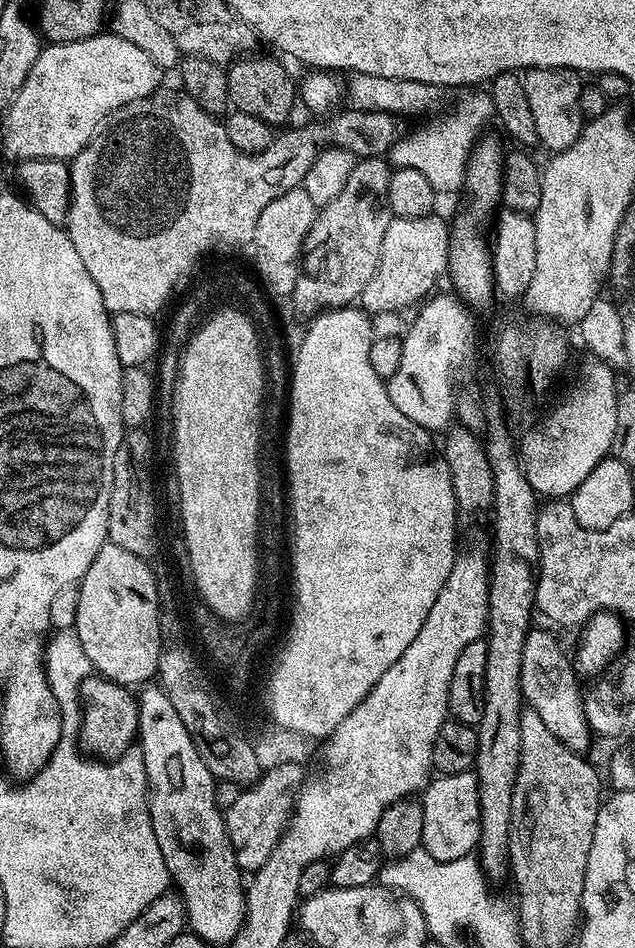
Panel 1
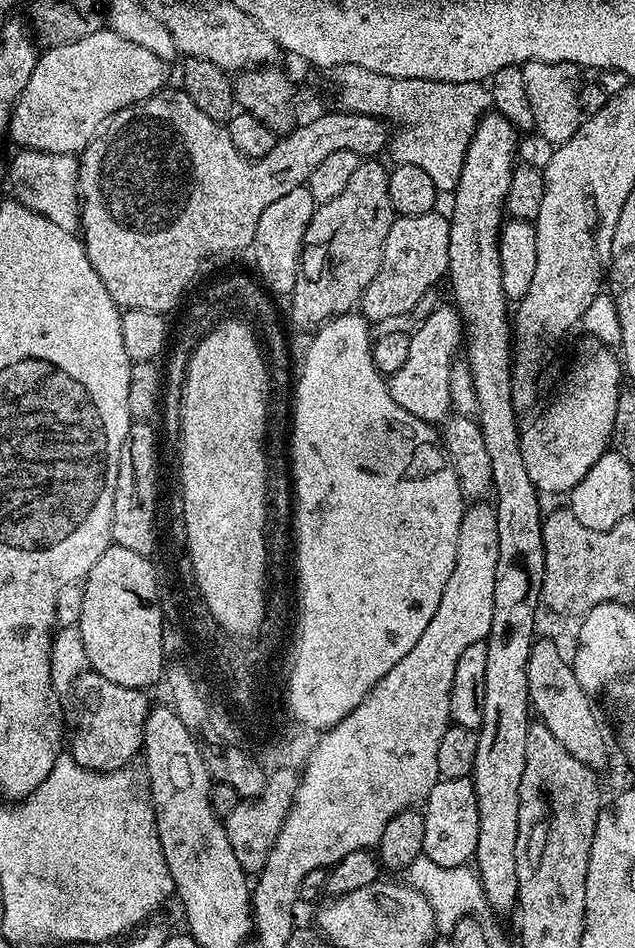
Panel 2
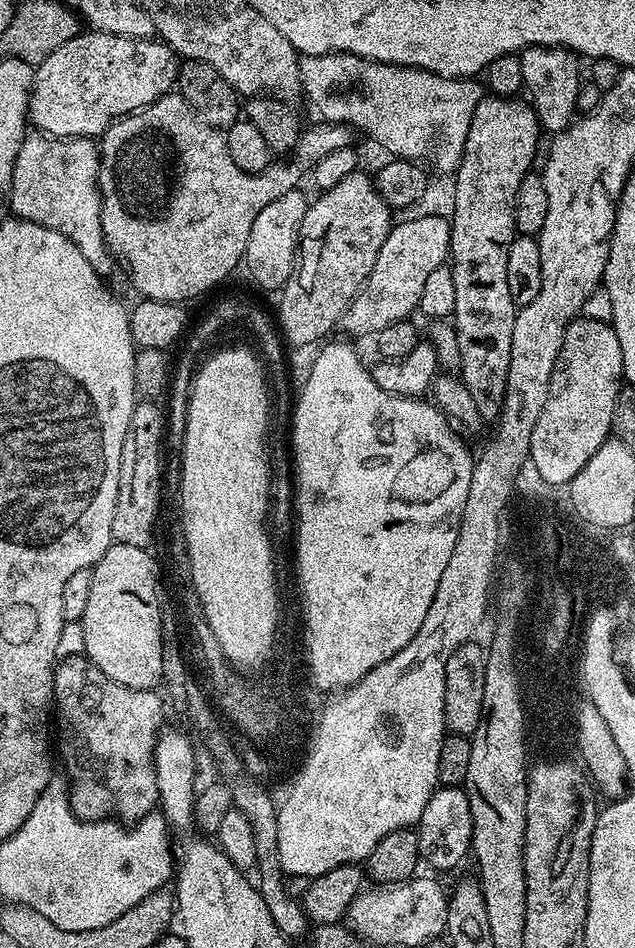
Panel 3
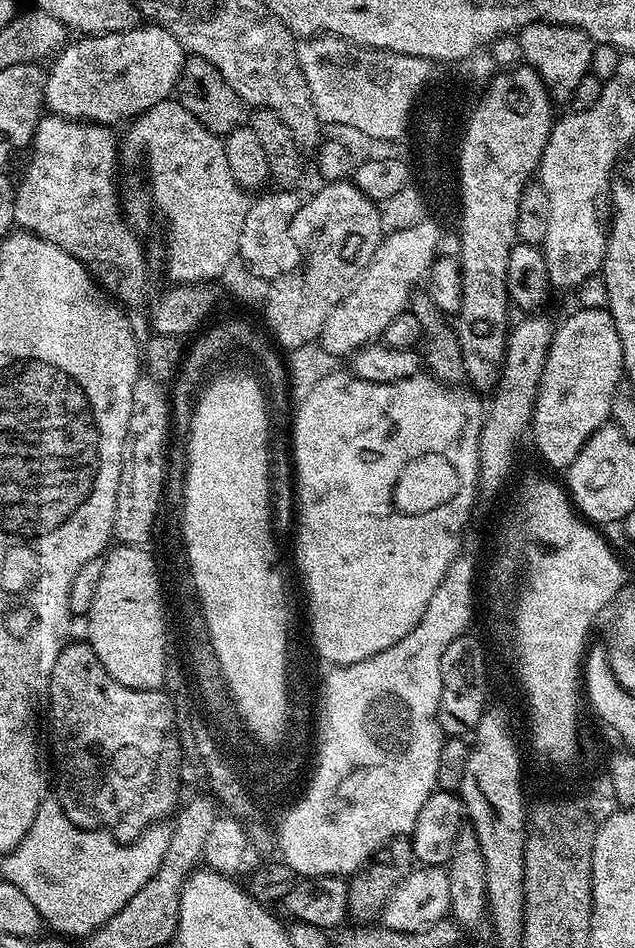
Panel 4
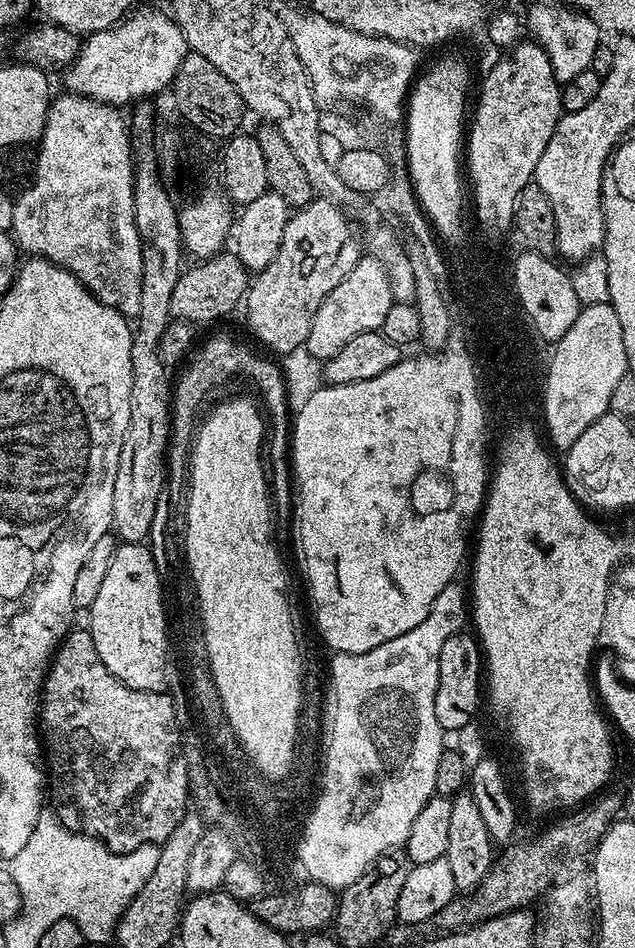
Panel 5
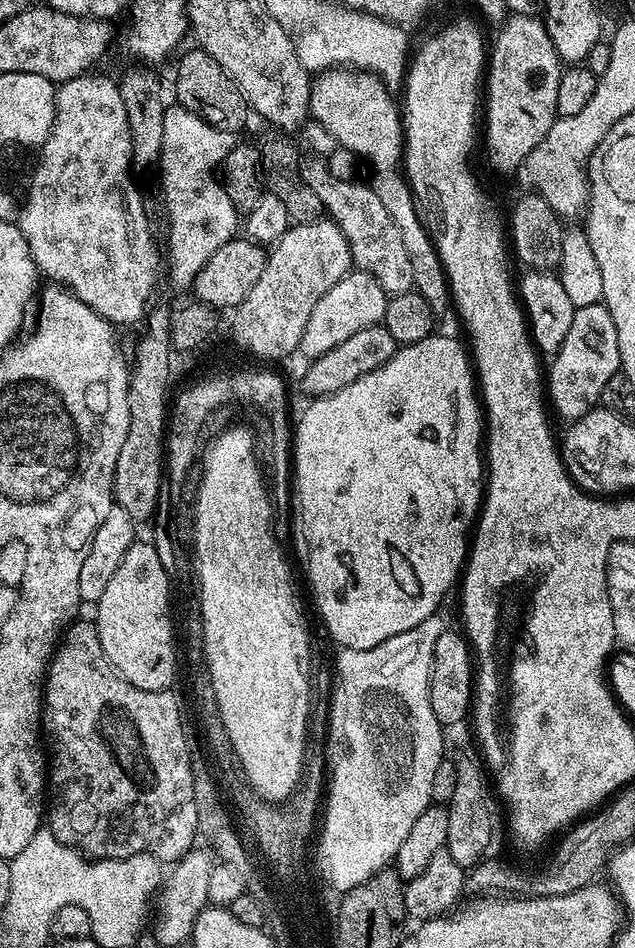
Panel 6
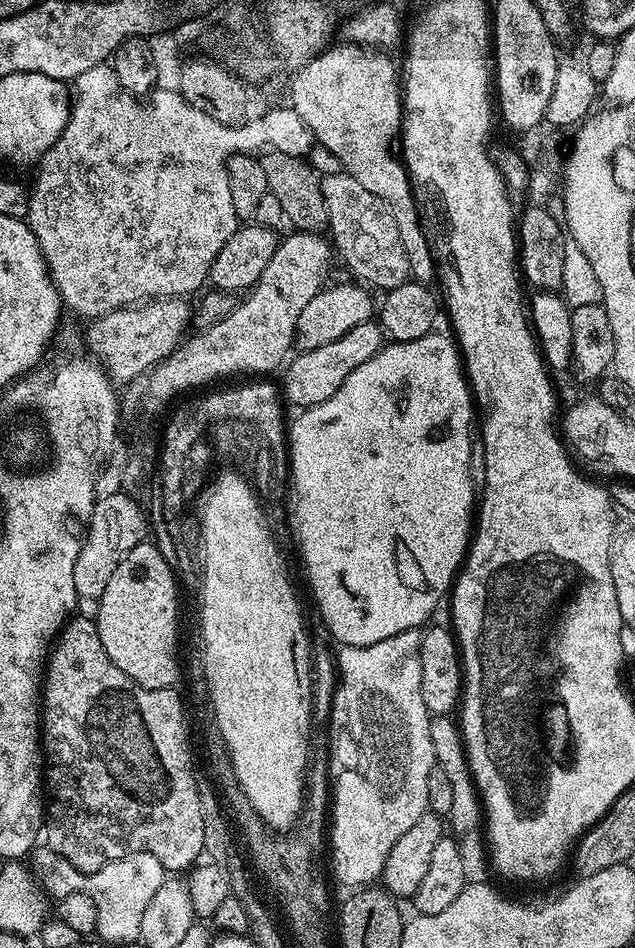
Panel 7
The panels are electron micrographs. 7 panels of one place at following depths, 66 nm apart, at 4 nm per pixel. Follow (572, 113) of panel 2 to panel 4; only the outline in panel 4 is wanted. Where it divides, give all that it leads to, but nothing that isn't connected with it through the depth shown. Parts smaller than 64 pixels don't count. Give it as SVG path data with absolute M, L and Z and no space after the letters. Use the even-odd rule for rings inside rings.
M527 24L518 33L518 39L524 55L523 63L533 68L542 78L545 88L553 101L571 101L574 86L589 75L592 67L593 41L578 28L563 28L561 24Z

